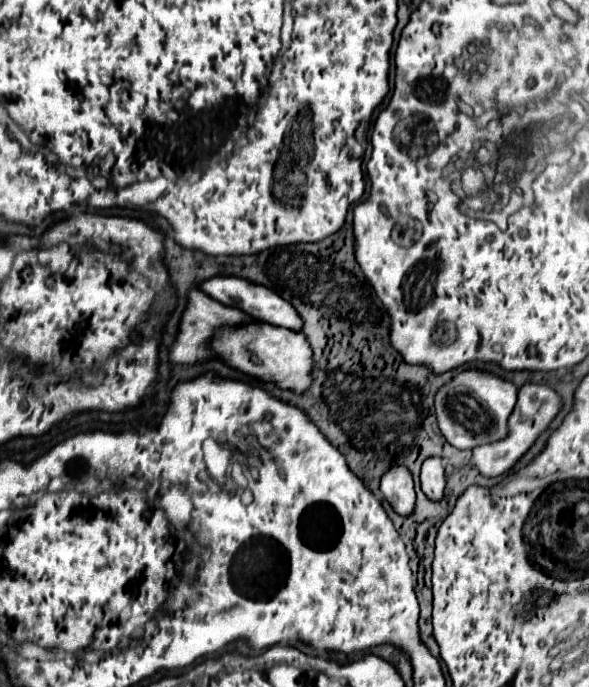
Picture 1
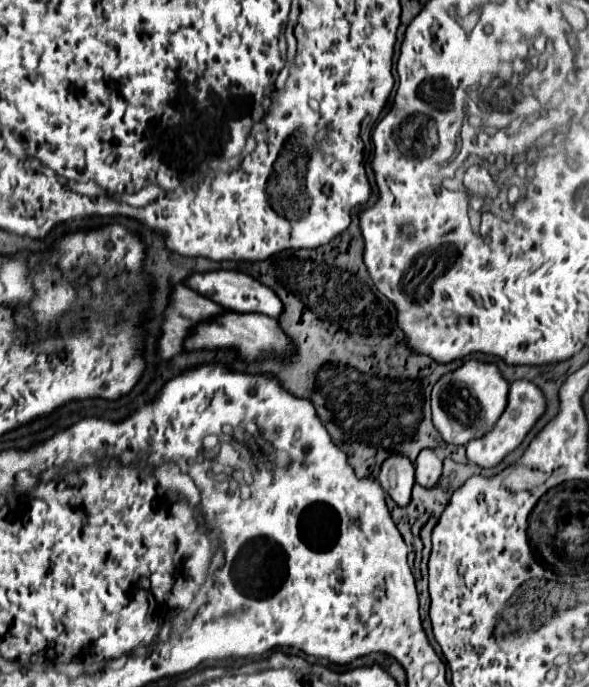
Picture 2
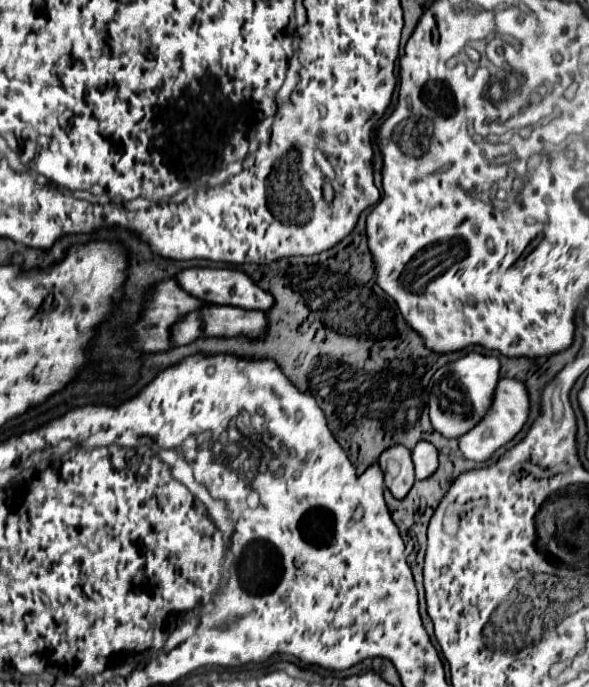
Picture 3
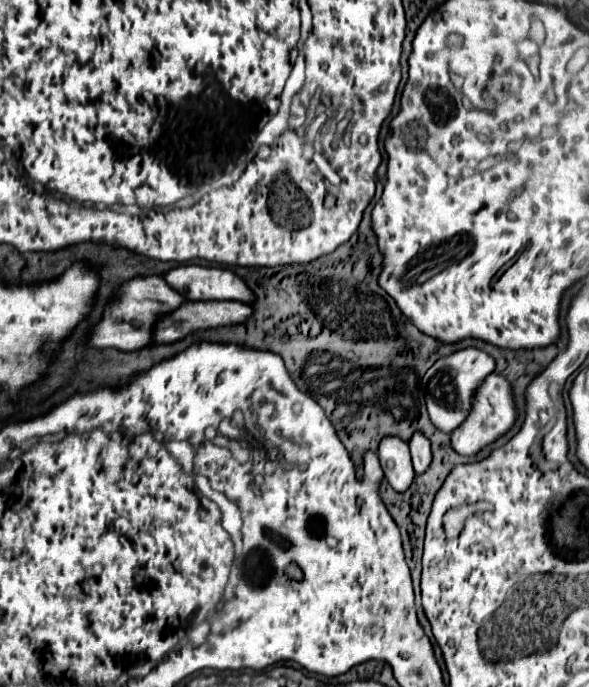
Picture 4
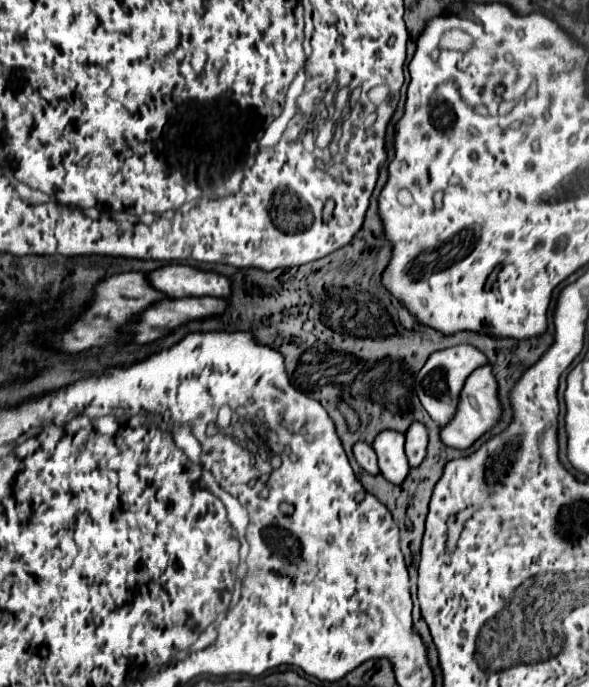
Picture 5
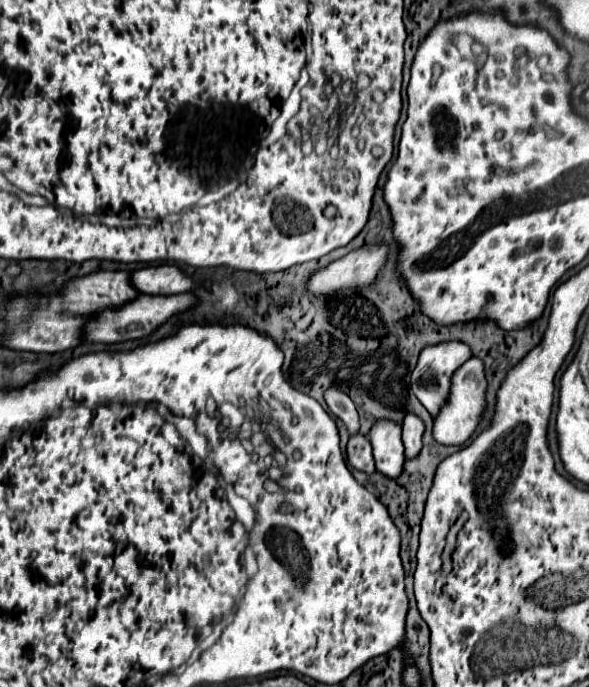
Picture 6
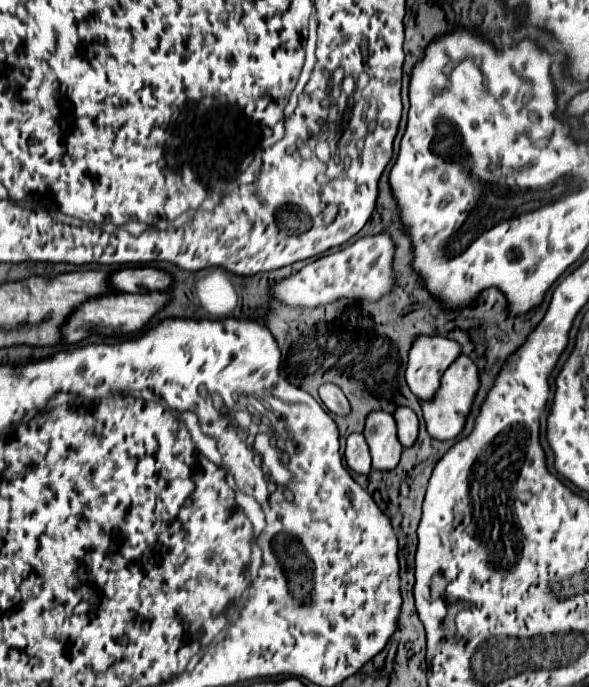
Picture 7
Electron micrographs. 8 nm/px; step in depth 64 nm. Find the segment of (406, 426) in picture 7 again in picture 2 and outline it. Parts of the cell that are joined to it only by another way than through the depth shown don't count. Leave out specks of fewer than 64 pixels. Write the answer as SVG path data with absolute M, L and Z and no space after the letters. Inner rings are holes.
M424 448L416 458L416 482L430 488L438 482L442 474L442 460L438 458L434 448Z

